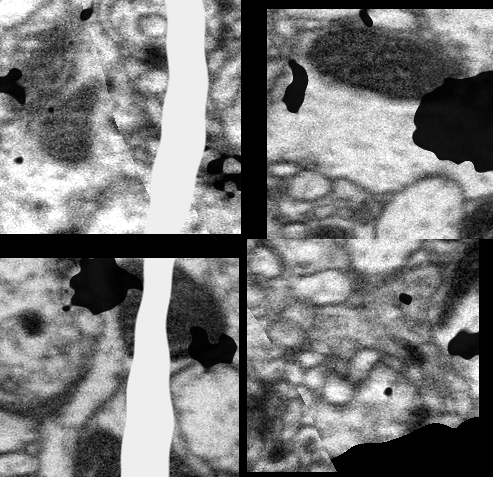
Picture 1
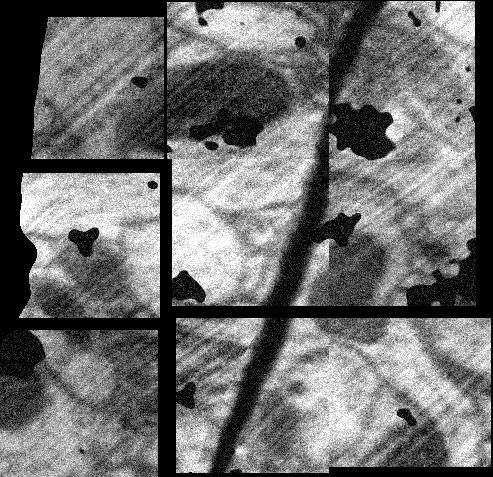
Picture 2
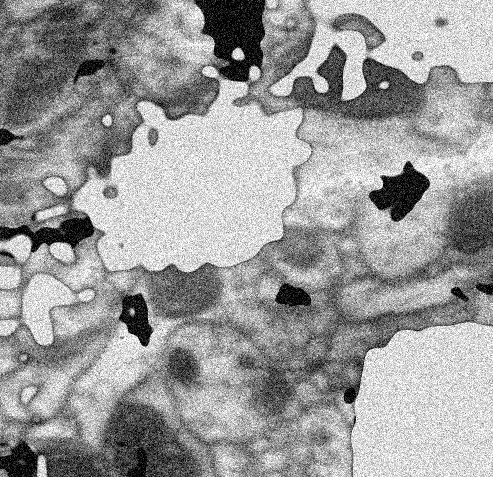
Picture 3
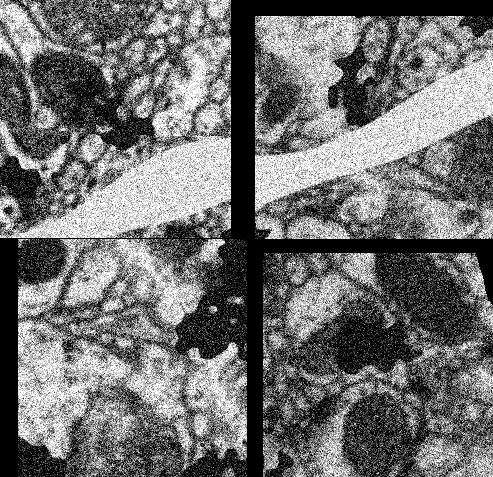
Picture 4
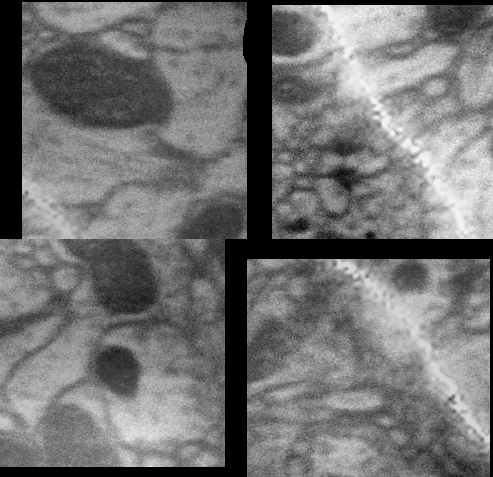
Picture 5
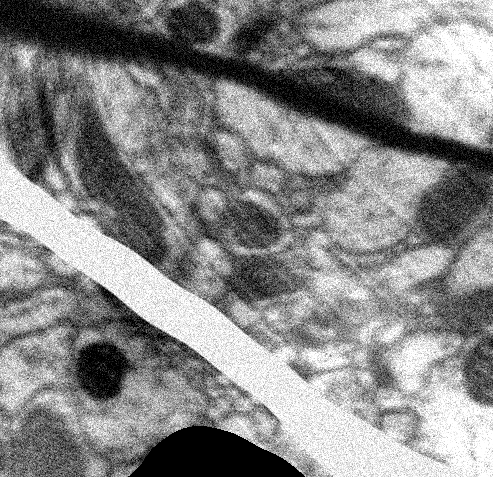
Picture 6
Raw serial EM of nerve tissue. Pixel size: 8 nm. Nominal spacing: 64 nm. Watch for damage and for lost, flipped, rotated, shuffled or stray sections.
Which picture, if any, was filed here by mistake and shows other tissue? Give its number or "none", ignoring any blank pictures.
4

